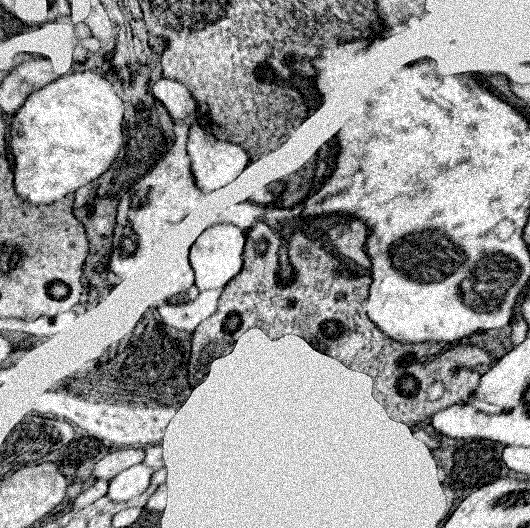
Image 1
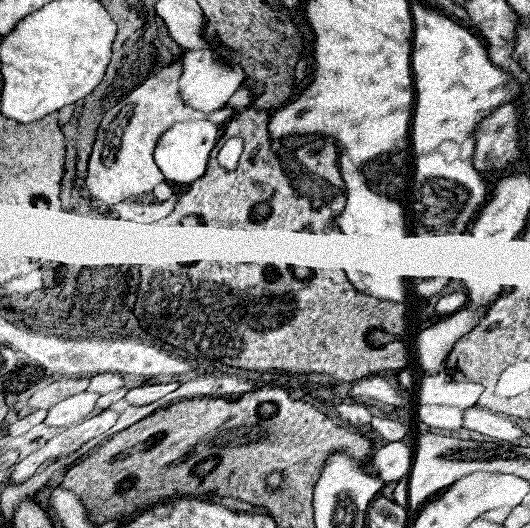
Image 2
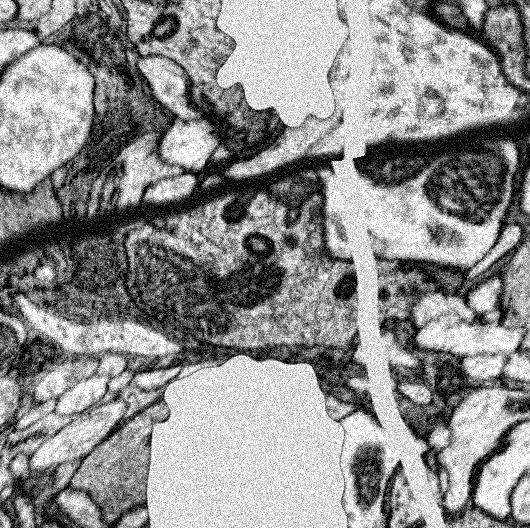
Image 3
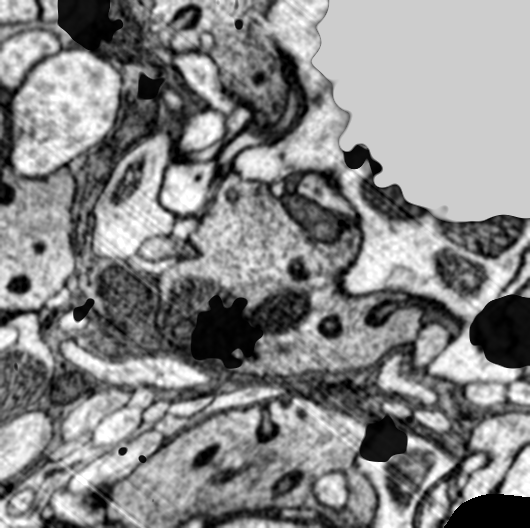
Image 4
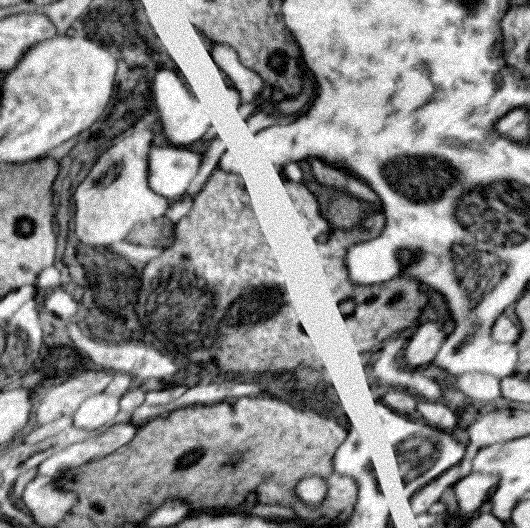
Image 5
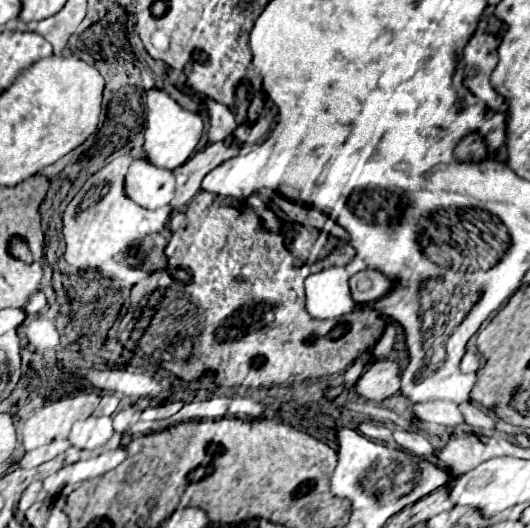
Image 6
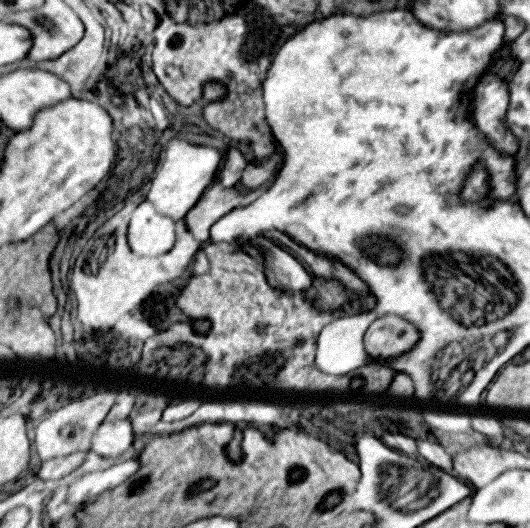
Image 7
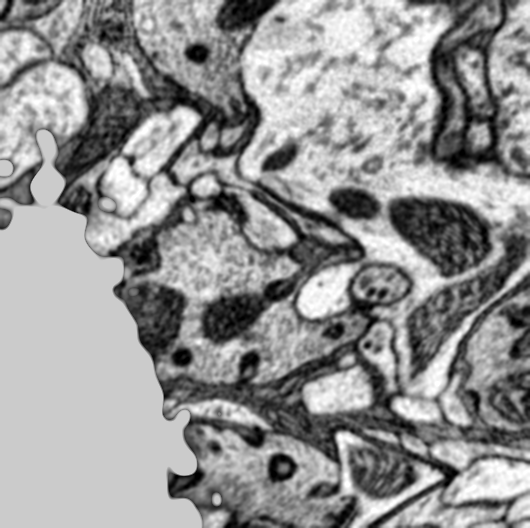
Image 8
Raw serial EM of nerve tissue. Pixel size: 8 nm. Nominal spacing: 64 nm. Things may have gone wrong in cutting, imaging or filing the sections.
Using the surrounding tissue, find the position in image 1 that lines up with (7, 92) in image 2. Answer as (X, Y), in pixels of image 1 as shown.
(19, 173)

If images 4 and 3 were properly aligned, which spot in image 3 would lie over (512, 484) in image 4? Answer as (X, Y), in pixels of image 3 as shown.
(495, 463)

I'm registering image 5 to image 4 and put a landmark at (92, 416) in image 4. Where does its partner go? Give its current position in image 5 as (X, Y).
(75, 398)

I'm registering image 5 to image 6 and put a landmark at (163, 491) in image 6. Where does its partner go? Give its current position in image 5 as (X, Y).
(158, 476)

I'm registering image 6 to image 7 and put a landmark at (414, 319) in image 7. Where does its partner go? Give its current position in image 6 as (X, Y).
(398, 267)

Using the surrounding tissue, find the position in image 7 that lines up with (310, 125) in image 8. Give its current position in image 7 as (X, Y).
(327, 166)

